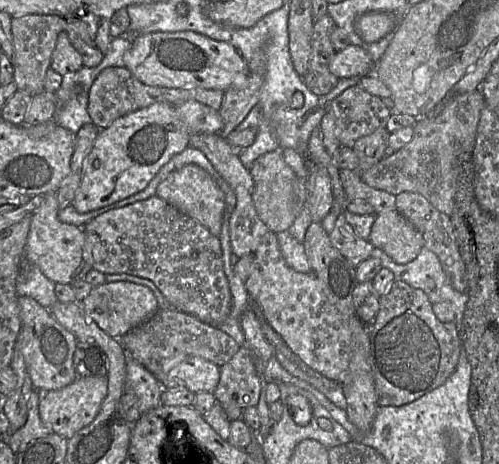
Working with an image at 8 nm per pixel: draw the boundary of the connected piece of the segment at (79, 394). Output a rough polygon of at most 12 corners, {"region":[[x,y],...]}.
{"region":[[107,377],[42,392],[42,422],[71,439],[97,416]]}

